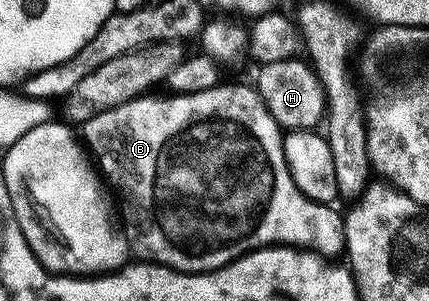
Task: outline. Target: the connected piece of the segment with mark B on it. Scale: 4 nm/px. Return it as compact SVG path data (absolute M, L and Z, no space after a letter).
M217 84L206 92L172 94L167 96L168 98L141 96L121 106L110 108L106 112L98 112L88 122L83 123L83 141L86 143L87 149L94 155L101 175L118 199L118 214L122 219L124 235L128 238L129 251L141 262L155 262L157 266L165 266L183 274L205 274L211 270L217 270L230 264L235 258L241 258L243 254L266 246L290 246L310 250L329 260L335 259L335 254L343 255L345 253L344 219L341 211L336 211L335 205L315 202L302 192L298 192L298 184L294 184L294 180L290 176L290 168L286 164L284 134L274 120L274 116L270 116L266 104L260 98L260 93L251 85L224 85Z

